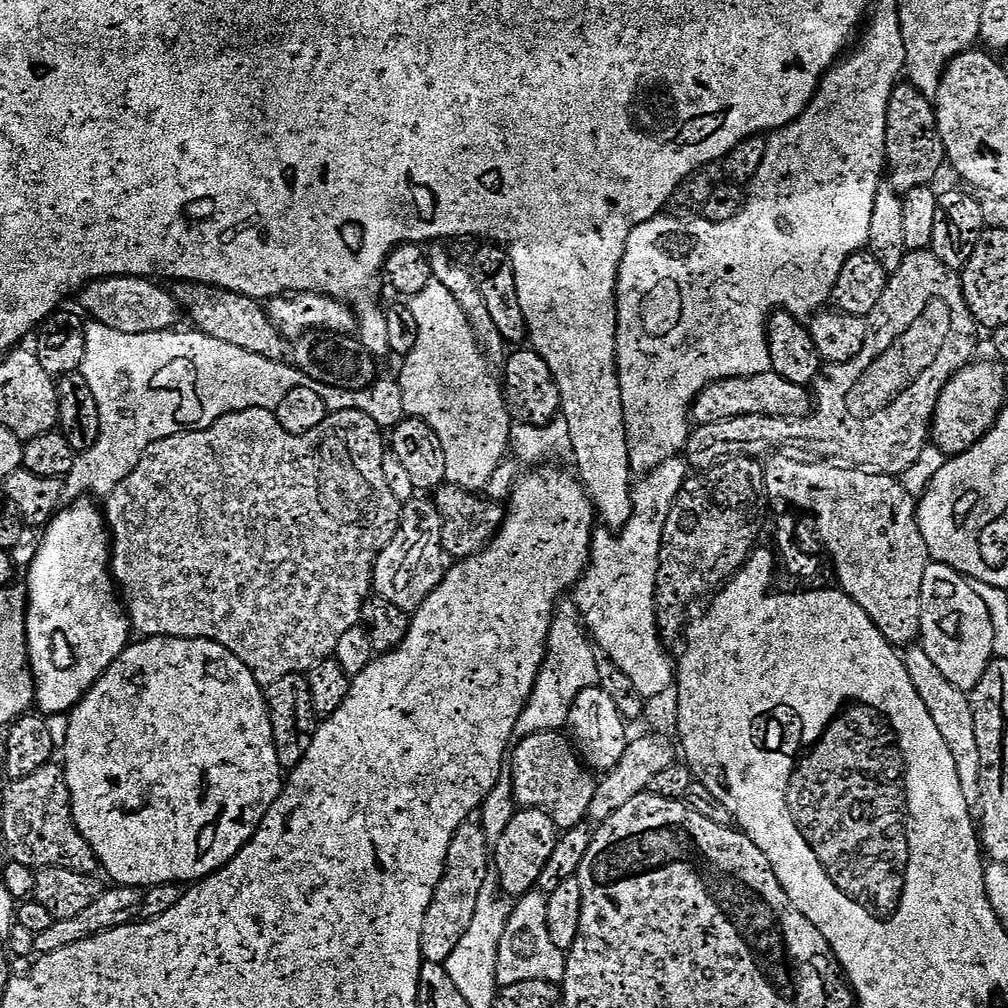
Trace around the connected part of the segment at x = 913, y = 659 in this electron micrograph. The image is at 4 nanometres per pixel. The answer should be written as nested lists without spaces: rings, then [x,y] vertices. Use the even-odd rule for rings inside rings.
[[[912,646],[903,653],[904,665],[910,674],[910,682],[914,682],[914,690],[918,690],[918,698],[926,702],[926,710],[930,710],[930,718],[934,718],[934,726],[938,726],[938,734],[942,734],[942,742],[950,746],[950,754],[954,758],[954,766],[958,770],[958,780],[962,786],[962,796],[966,798],[969,810],[979,809],[984,795],[980,789],[982,782],[982,754],[978,754],[978,738],[974,735],[974,714],[972,701],[965,689],[954,686],[938,666],[930,659],[930,654],[922,646]]]

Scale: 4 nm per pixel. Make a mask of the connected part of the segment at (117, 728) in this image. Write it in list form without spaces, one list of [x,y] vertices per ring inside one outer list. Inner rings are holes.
[[[149,636],[129,643],[127,650],[110,665],[99,682],[72,709],[68,720],[68,744],[62,749],[62,767],[72,799],[74,822],[82,838],[90,842],[102,872],[104,868],[105,874],[112,879],[109,881],[122,888],[147,890],[156,888],[159,884],[184,886],[189,882],[199,882],[219,868],[224,868],[251,842],[253,834],[264,823],[264,815],[280,797],[280,789],[284,787],[282,761],[276,753],[276,739],[272,733],[272,720],[268,716],[265,689],[254,678],[246,662],[242,662],[242,658],[213,640]]]

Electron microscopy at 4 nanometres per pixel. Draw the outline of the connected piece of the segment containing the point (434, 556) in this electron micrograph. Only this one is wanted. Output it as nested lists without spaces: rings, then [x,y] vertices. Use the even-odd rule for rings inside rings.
[[[415,496],[405,501],[400,511],[400,528],[375,563],[372,575],[375,595],[394,602],[394,606],[409,614],[420,608],[429,594],[444,581],[446,556],[441,536],[441,515],[431,499]]]

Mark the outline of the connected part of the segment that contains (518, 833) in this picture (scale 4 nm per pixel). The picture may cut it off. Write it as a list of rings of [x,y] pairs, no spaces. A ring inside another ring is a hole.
[[[522,808],[513,813],[506,830],[495,841],[492,850],[494,872],[498,874],[499,889],[507,897],[524,896],[539,883],[543,868],[554,852],[560,837],[553,815],[537,808]]]

